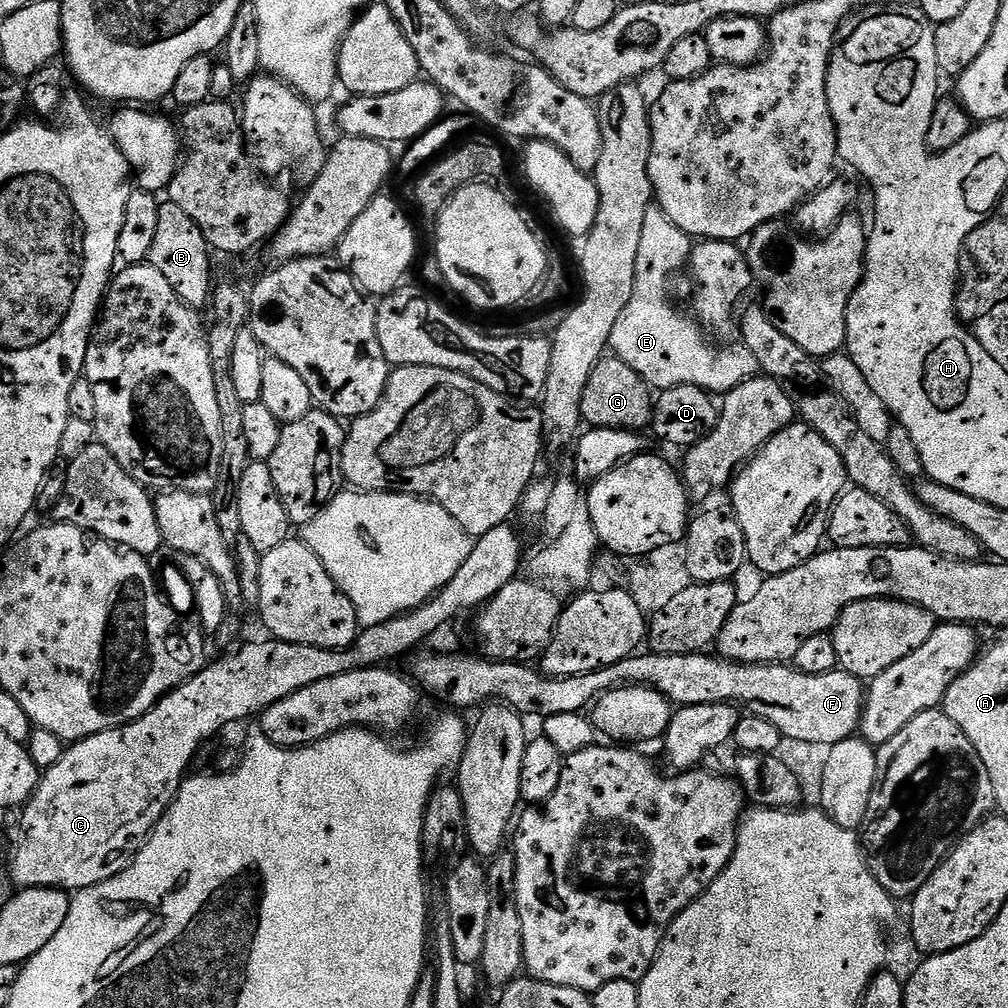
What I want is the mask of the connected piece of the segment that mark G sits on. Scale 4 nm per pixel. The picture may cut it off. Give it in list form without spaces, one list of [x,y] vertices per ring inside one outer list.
[[[605,358],[598,361],[590,378],[586,382],[586,394],[582,394],[580,418],[585,425],[594,428],[631,428],[644,430],[651,425],[654,396],[644,380],[630,368],[626,362],[617,358]]]

